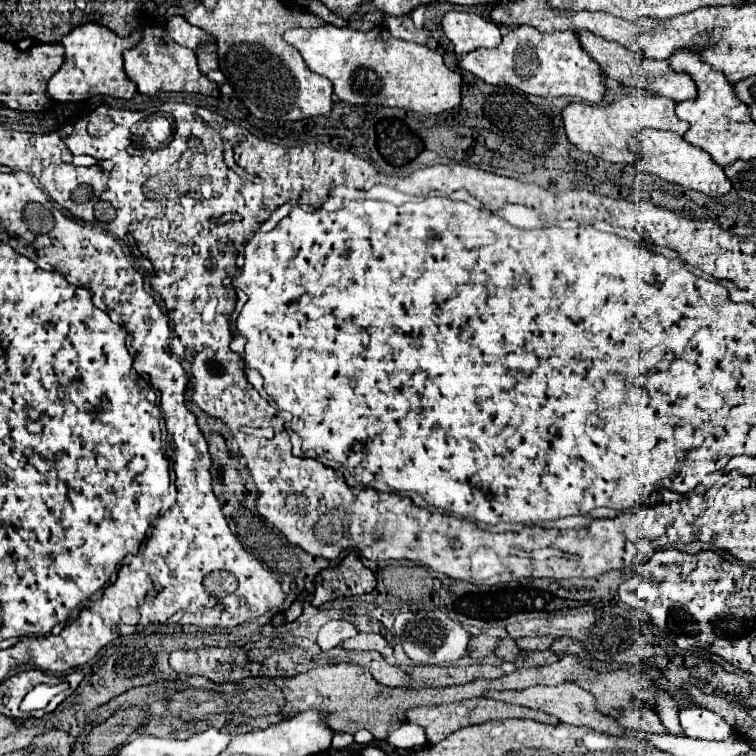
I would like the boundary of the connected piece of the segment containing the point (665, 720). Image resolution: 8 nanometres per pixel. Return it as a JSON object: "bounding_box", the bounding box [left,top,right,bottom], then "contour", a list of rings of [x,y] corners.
{"bounding_box":[657,697,683,735],"contour":[[[661,697],[661,701],[657,701],[657,711],[661,711],[659,719],[667,727],[669,733],[673,733],[673,735],[681,735],[683,733],[683,729],[679,725],[679,711],[677,711],[677,705],[673,703],[673,699]]]}

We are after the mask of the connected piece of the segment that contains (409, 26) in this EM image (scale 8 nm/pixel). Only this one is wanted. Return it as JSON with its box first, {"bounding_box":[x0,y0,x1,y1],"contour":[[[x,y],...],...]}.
{"bounding_box":[385,15,429,43],"contour":[[[407,15],[387,17],[385,19],[385,27],[389,29],[389,33],[393,37],[405,39],[405,41],[413,41],[413,43],[425,43],[427,37],[429,37],[429,33],[425,29],[417,29]]]}

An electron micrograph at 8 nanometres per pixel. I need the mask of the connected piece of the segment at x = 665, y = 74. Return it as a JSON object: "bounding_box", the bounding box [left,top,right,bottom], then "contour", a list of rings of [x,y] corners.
{"bounding_box":[575,31,697,101],"contour":[[[575,31],[577,37],[579,37],[579,43],[581,47],[591,55],[591,59],[595,59],[601,67],[601,71],[619,81],[621,85],[627,85],[627,87],[637,87],[637,89],[647,89],[651,93],[657,93],[657,95],[663,95],[663,97],[669,97],[673,101],[687,101],[687,99],[693,99],[697,95],[697,87],[695,83],[691,81],[691,77],[687,73],[675,73],[667,61],[657,61],[657,59],[647,59],[645,55],[639,55],[619,43],[611,43],[611,41],[605,41],[605,39],[599,39],[595,37],[593,33],[589,31]]]}

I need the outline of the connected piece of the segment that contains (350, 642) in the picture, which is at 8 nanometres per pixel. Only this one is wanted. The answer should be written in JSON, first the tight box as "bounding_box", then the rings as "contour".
{"bounding_box":[341,633,393,657],"contour":[[[357,633],[355,637],[351,639],[345,639],[341,643],[343,649],[355,649],[355,651],[379,651],[383,657],[389,657],[393,655],[393,649],[391,645],[377,633]]]}

